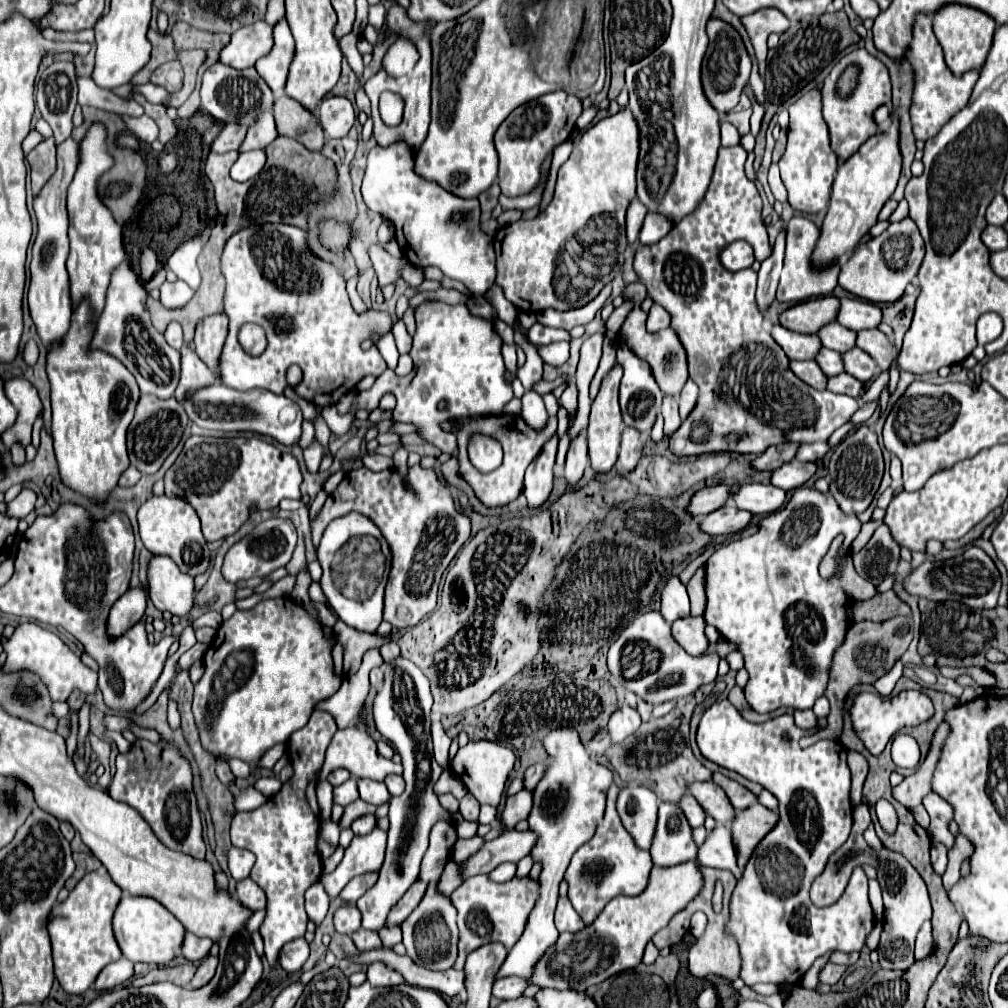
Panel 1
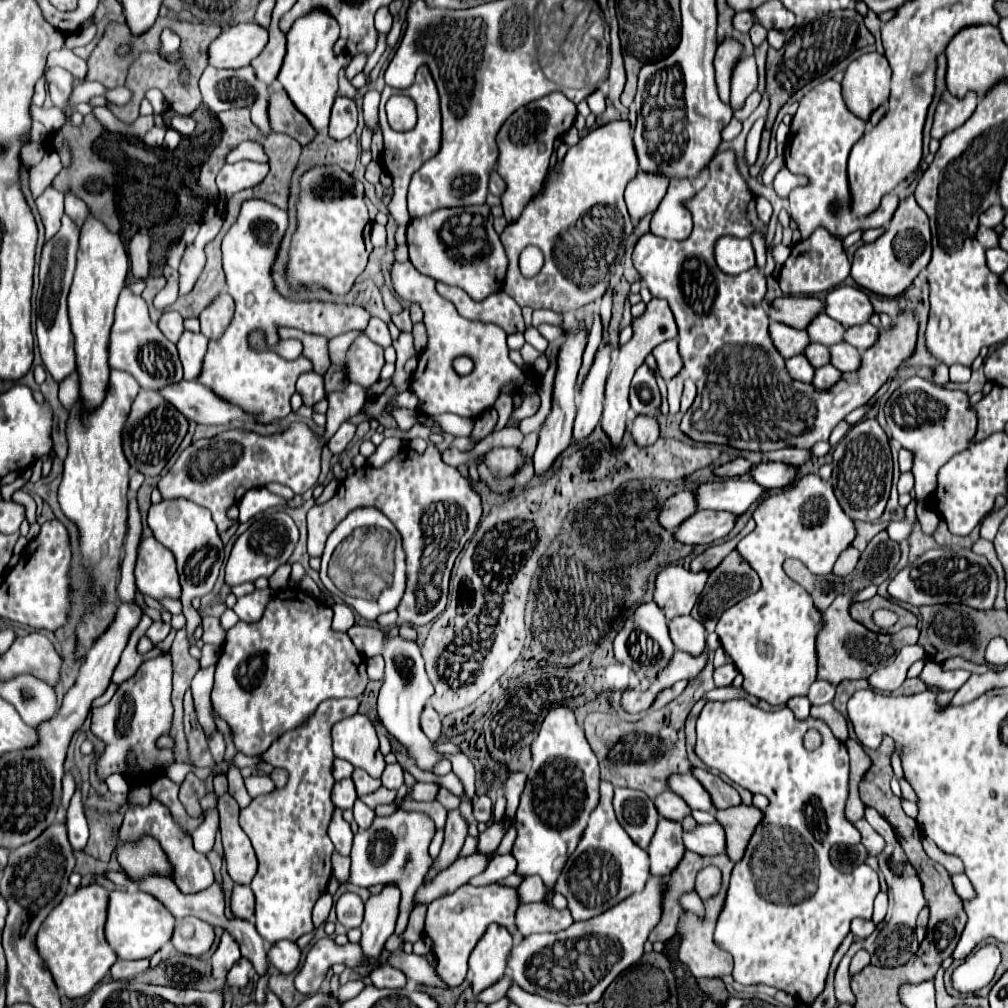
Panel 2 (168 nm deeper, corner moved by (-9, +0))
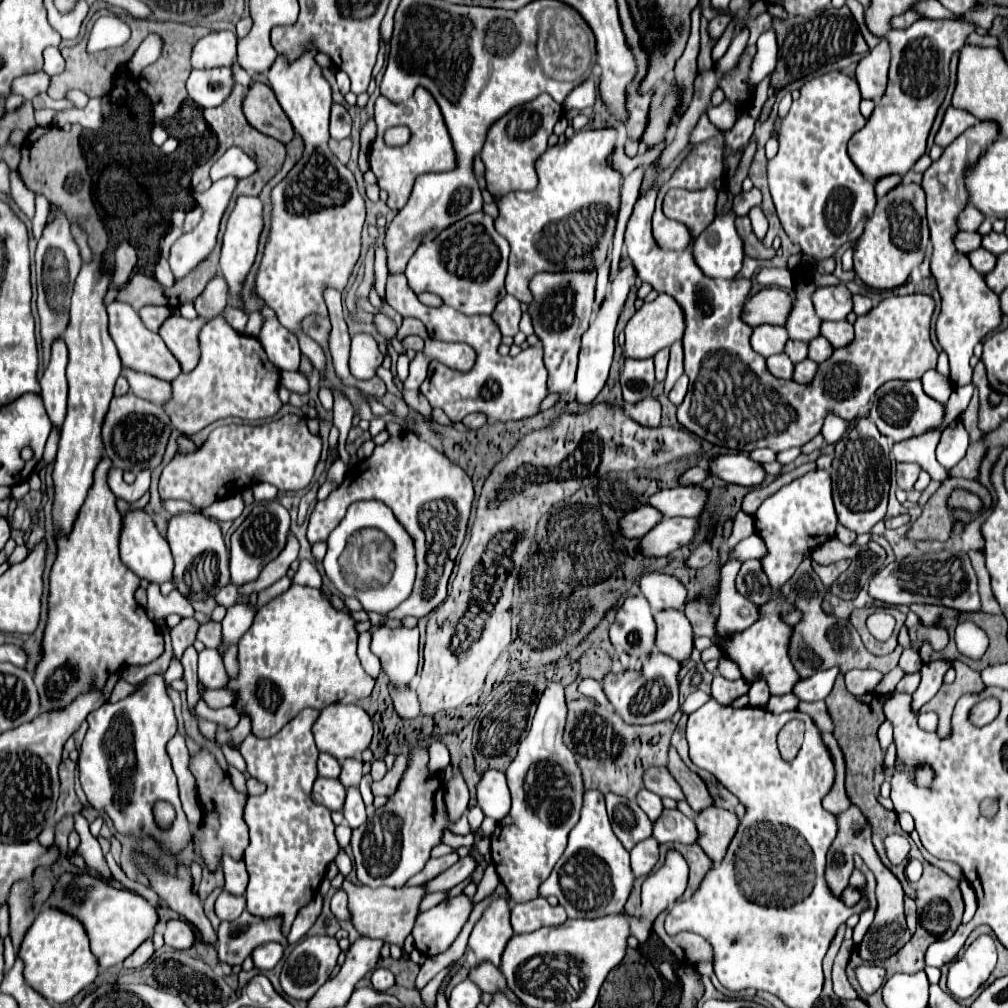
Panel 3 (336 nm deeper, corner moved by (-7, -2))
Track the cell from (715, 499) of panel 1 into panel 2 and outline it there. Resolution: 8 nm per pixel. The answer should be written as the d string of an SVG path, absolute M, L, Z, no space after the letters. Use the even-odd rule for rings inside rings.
M690 490L676 492L660 508L658 524L670 532L672 528L676 528L680 524L680 520L686 520L686 516L690 516L690 512L696 512L692 492Z

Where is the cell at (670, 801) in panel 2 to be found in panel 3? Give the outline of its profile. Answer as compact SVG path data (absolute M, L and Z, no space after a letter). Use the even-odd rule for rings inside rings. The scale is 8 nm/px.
M640 790L638 796L636 796L636 802L640 804L640 808L648 814L648 818L652 822L656 822L656 818L660 818L662 810L664 810L664 804L662 804L662 798L648 792L648 790Z

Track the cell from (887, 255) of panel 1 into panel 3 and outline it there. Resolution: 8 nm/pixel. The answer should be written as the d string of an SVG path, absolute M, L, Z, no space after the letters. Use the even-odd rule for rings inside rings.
M900 184L884 198L868 220L864 234L854 248L854 272L856 276L874 290L892 290L902 286L912 268L924 262L924 250L928 246L928 222L926 222L926 200L924 190L918 184Z

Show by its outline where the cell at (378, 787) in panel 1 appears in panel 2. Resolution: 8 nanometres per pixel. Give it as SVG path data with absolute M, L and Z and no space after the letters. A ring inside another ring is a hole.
M354 768L354 772L352 772L352 780L354 780L354 786L356 786L358 796L370 794L370 792L374 792L376 788L380 788L380 784L382 784L380 780L370 778L362 768Z

